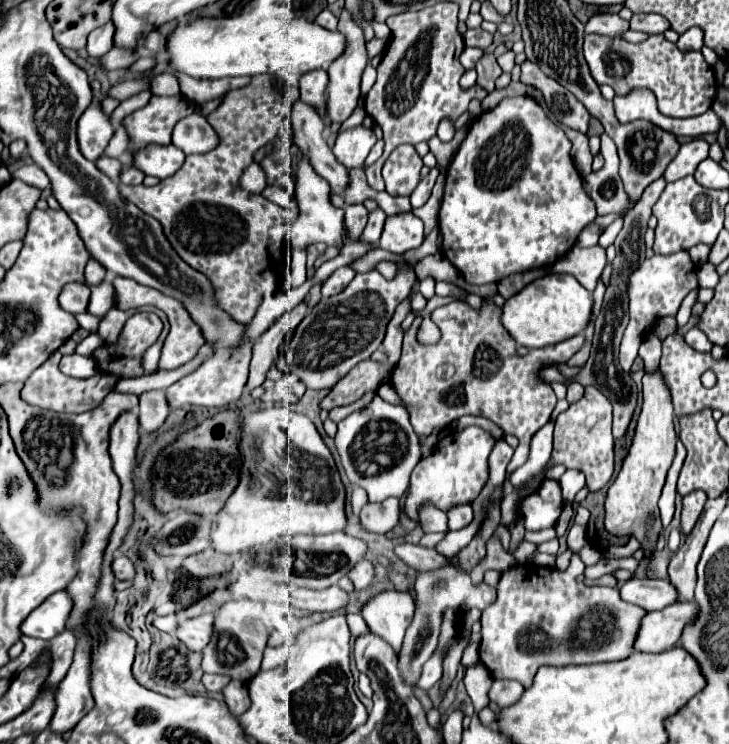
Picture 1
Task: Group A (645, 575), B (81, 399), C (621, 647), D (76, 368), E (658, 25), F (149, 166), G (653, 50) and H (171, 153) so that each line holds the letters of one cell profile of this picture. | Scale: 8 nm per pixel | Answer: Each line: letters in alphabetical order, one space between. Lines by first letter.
A
B
C
D
E
F H
G

